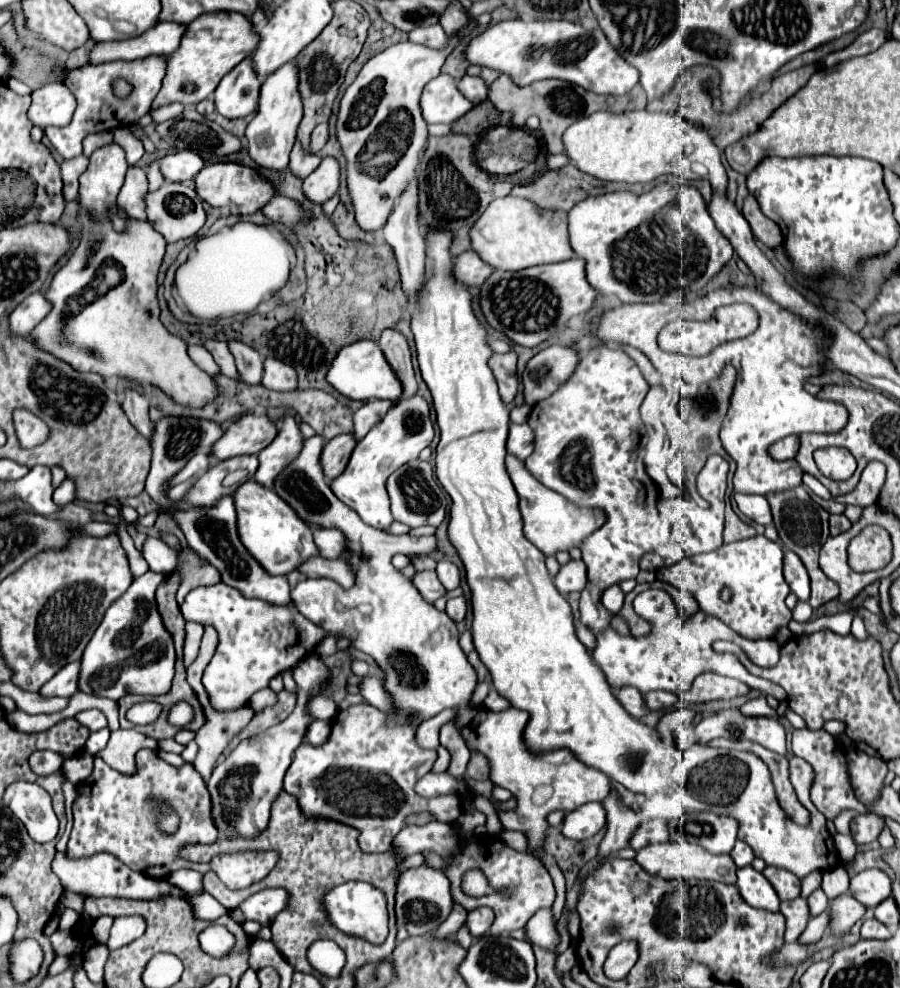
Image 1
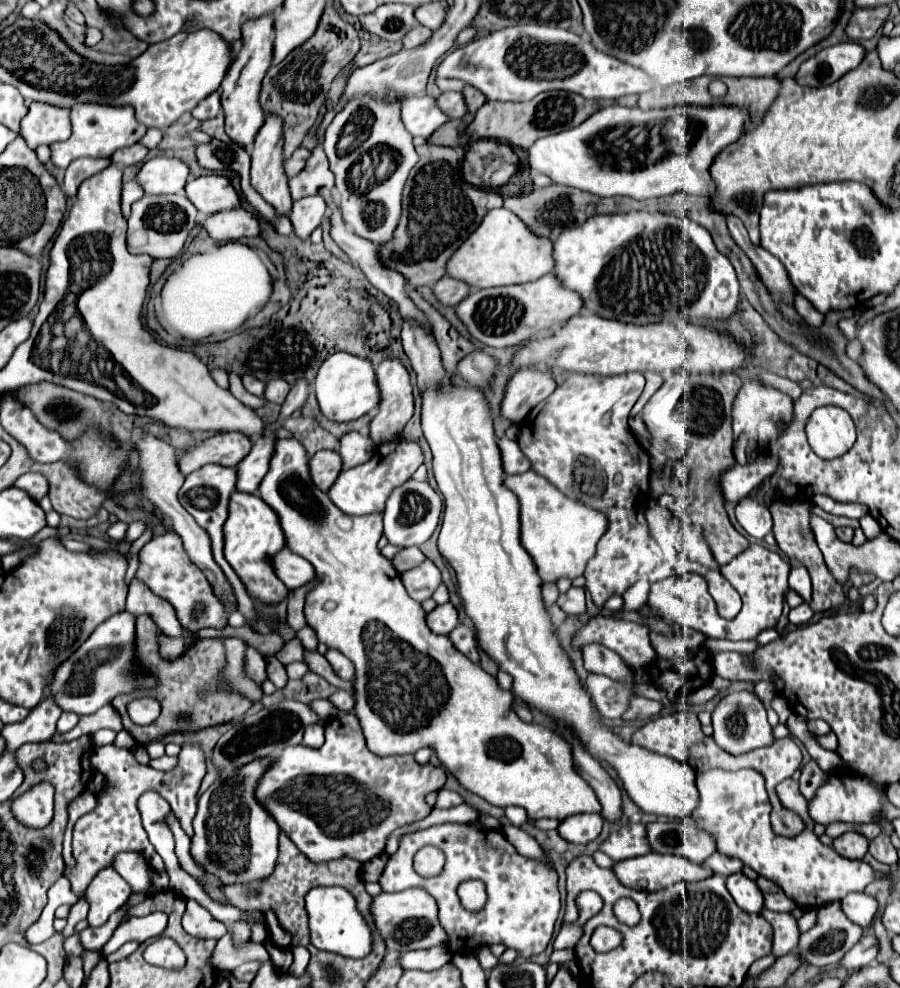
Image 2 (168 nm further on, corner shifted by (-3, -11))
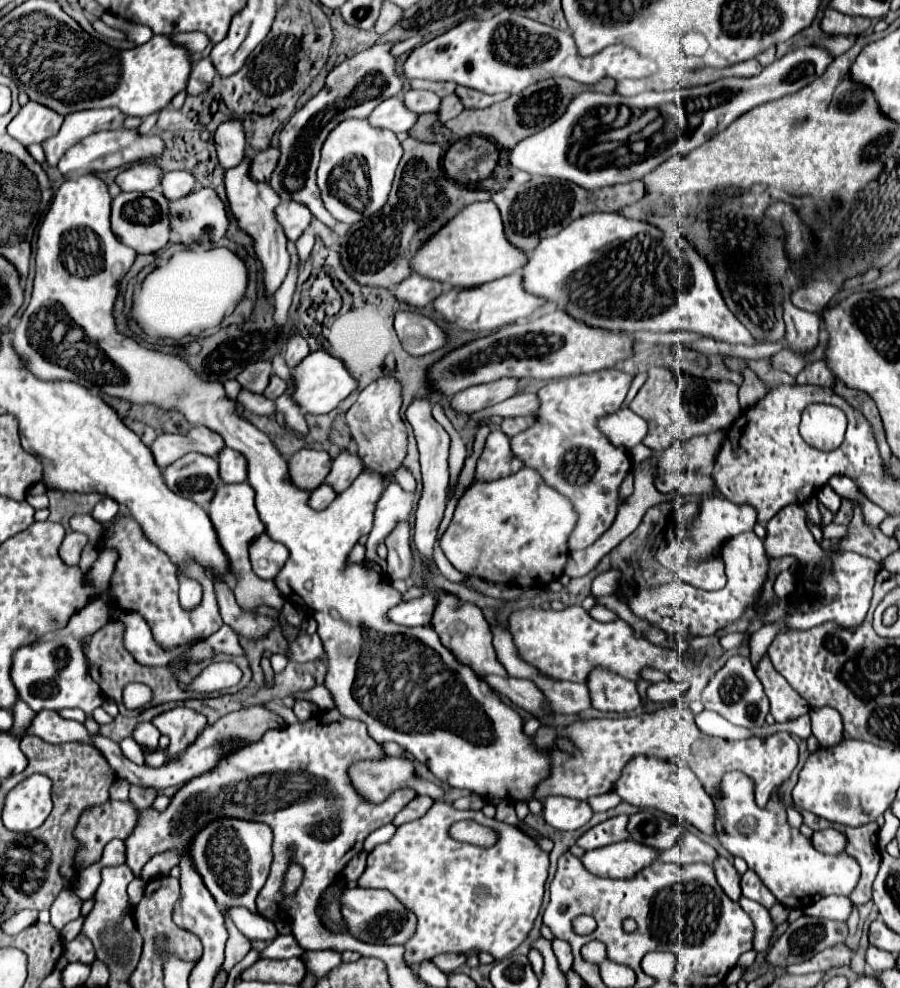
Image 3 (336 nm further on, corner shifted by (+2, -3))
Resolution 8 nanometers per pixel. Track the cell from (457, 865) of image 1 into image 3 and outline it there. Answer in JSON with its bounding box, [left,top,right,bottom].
[359,801,549,963]

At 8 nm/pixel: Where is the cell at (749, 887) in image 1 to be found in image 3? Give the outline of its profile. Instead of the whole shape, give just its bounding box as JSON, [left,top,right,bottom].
[713,857,741,901]

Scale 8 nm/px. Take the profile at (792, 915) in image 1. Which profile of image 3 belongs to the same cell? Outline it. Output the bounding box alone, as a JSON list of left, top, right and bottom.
[739,897,777,953]

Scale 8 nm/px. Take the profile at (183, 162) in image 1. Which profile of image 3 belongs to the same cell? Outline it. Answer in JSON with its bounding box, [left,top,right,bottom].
[117,163,163,191]

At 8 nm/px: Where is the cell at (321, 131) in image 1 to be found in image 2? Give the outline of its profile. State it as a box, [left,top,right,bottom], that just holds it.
[284,149,310,177]

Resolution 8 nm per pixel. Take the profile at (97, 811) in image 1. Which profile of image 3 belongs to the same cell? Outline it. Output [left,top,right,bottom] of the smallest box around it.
[152,707,207,759]

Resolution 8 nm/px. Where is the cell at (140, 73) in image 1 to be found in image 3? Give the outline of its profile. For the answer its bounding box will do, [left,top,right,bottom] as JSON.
[43,109,125,165]

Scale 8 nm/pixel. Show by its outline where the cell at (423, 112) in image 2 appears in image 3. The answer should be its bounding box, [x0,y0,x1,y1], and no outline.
[369,97,419,133]

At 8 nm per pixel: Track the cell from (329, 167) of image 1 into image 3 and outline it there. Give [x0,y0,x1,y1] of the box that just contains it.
[275,201,313,241]

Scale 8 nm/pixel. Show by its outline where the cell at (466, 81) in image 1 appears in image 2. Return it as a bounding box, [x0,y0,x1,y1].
[436,91,466,119]

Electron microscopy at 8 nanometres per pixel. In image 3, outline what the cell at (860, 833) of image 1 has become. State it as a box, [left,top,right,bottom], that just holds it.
[811,829,847,853]

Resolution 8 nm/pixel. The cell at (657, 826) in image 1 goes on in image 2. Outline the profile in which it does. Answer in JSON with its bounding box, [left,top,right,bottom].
[600,823,650,861]

